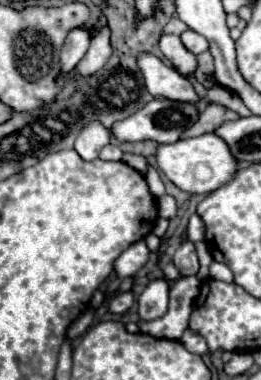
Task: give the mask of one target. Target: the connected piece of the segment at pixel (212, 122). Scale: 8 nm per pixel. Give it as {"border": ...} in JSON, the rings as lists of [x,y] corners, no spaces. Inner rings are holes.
{"border":[[[207,104],[207,108],[201,112],[199,122],[193,124],[187,132],[183,132],[181,138],[189,138],[189,136],[201,136],[205,132],[213,132],[219,124],[227,122],[227,120],[237,120],[239,114],[221,106],[221,104]]]}

